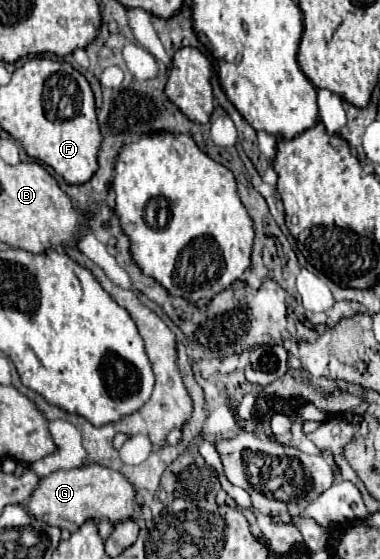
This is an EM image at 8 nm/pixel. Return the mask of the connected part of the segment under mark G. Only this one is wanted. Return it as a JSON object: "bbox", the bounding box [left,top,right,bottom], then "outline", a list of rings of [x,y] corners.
{"bbox":[27,464,141,532],"outline":[[[89,464],[73,470],[57,470],[51,476],[41,478],[39,486],[27,502],[27,512],[31,516],[69,532],[79,530],[89,518],[93,518],[95,522],[109,520],[111,524],[131,520],[135,518],[139,508],[141,506],[135,500],[133,484],[121,472],[105,468],[101,464]]]}

